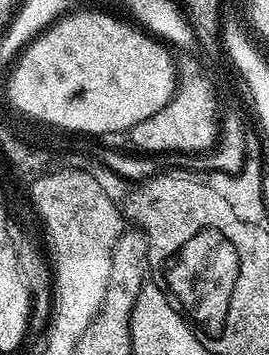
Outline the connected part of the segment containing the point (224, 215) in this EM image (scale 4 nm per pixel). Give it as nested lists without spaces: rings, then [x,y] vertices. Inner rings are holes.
[[[166,172],[163,178],[154,176],[143,181],[138,191],[131,196],[130,202],[134,205],[134,218],[137,225],[146,234],[150,247],[148,248],[148,263],[156,263],[161,257],[166,257],[170,250],[190,234],[198,230],[202,223],[222,224],[228,226],[235,223],[230,209],[227,209],[222,197],[215,197],[210,190],[203,189],[187,180],[178,179],[173,172]]]

